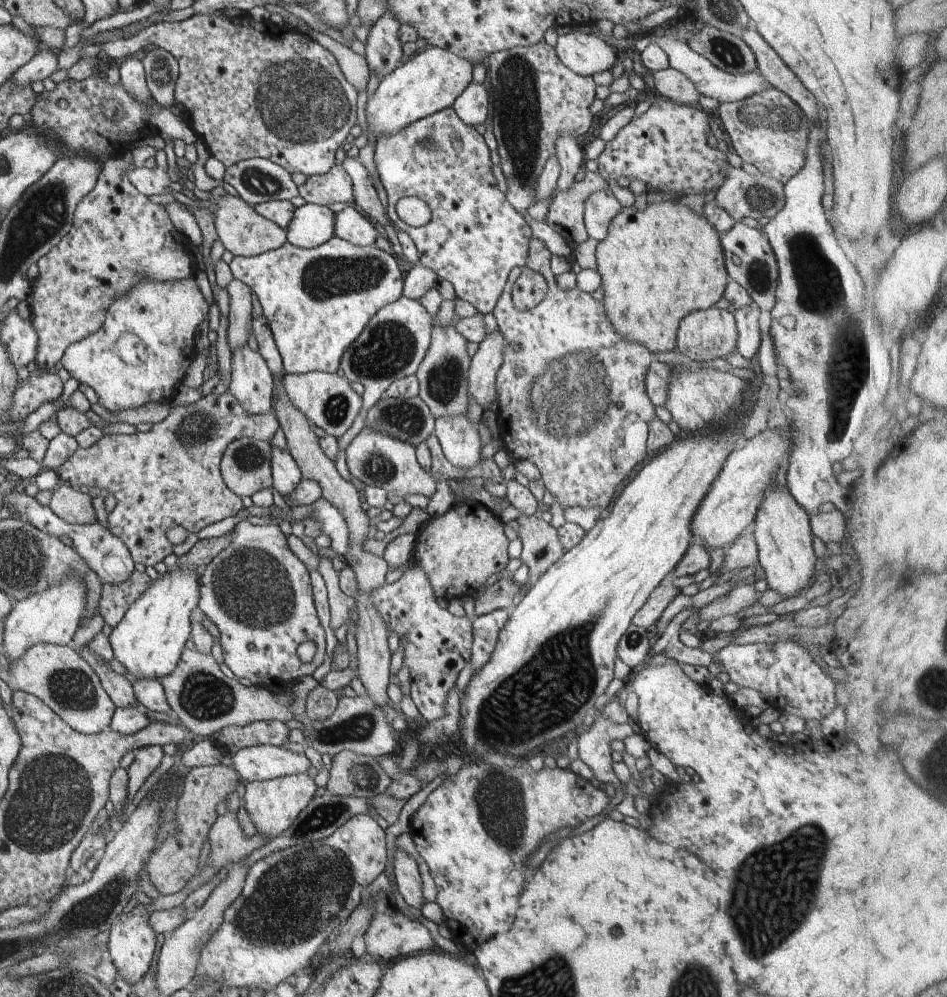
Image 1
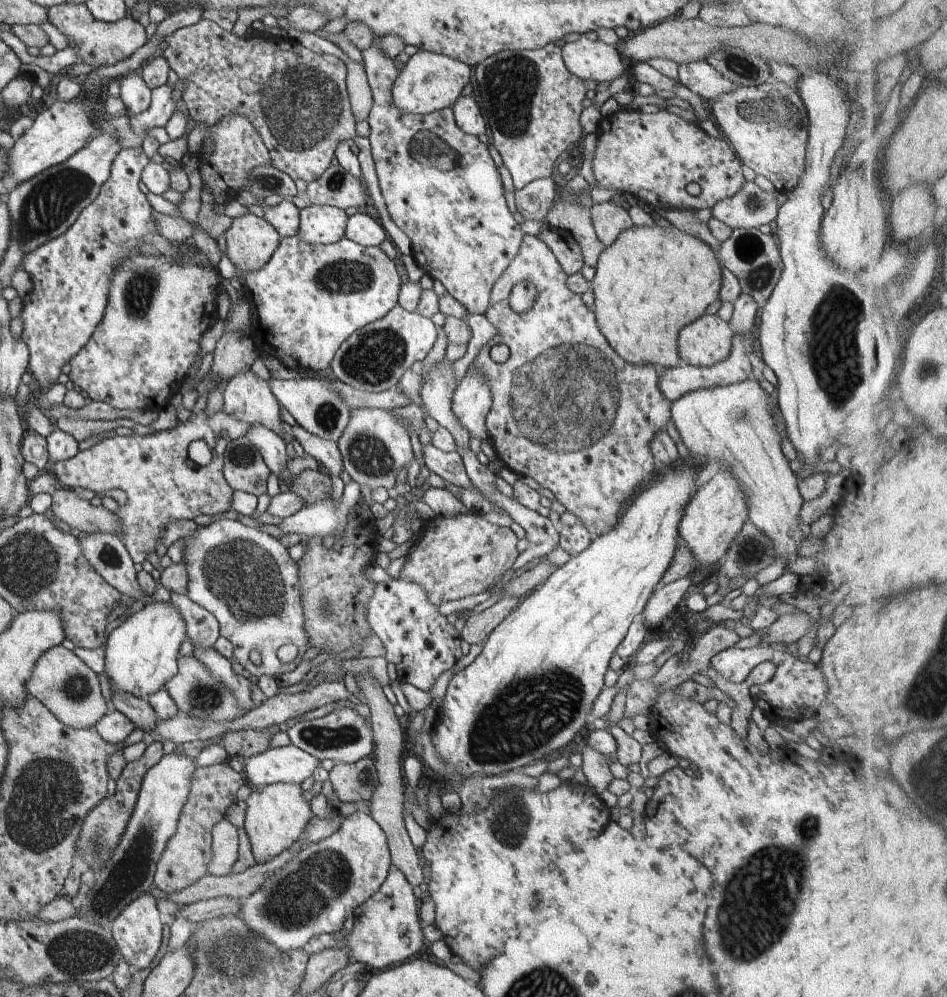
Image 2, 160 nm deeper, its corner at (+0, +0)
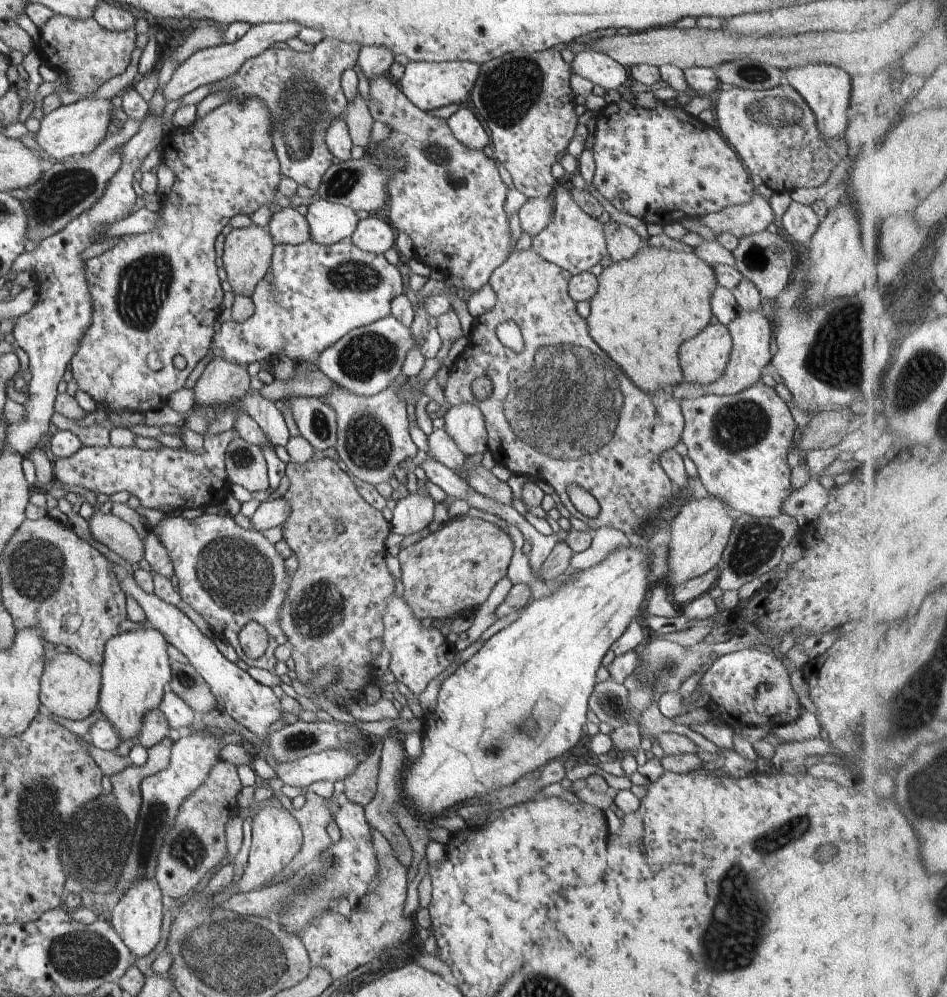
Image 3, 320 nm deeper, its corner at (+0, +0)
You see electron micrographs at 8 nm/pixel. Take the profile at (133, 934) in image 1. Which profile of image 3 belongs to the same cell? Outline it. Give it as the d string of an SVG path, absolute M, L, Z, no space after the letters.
M140 877L129 886L118 904L106 917L118 936L136 957L150 954L160 940L160 927L165 913L165 908L162 906L162 897L160 885L154 877Z

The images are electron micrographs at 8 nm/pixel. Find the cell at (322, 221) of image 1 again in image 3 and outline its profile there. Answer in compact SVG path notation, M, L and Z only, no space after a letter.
M316 200L306 214L311 240L320 245L334 245L343 238L352 237L360 218L356 211L342 204Z

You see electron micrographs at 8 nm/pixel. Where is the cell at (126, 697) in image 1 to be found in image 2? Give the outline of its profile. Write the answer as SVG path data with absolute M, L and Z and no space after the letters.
M113 692L112 702L114 702L116 711L124 714L134 724L134 727L141 728L145 734L156 728L159 717L146 700L132 696L132 694L124 694L124 692Z

